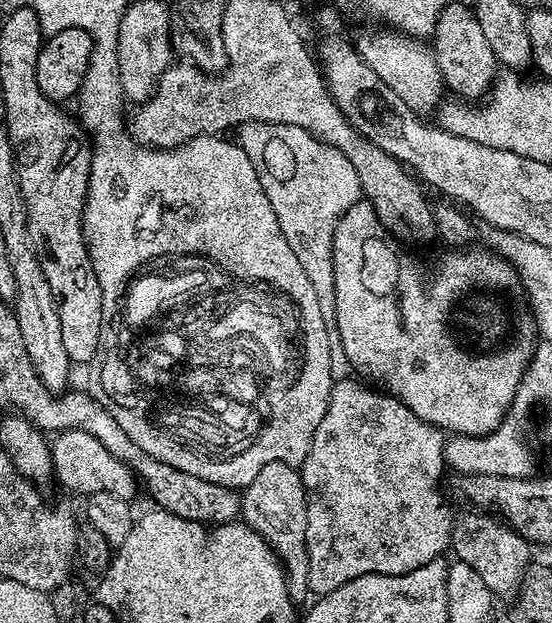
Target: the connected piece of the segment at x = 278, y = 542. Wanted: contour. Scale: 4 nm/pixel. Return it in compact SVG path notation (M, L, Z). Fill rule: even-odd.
M279 460L269 462L262 466L262 470L258 470L254 482L250 482L250 486L243 489L240 502L243 523L249 524L276 551L276 557L284 566L284 576L288 579L288 595L296 602L309 599L310 596L310 558L306 550L308 494L304 479L300 477L300 468L296 464Z

